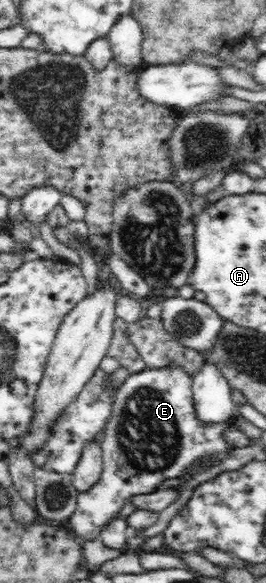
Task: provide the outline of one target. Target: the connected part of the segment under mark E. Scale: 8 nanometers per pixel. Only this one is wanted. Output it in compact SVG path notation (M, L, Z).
M165 367L157 369L147 368L144 371L131 374L119 387L119 392L116 394L116 401L113 402L112 406L112 417L109 418L108 424L105 426L104 441L100 443L103 450L103 467L100 479L93 484L87 492L80 493L77 508L67 520L70 528L80 539L93 541L95 538L100 538L100 529L107 525L109 521L117 517L117 514L122 509L125 502L129 501L129 498L132 496L138 494L151 495L155 490L159 490L158 486L163 480L167 480L167 478L179 478L183 473L186 473L191 469L197 469L197 466L201 466L201 464L208 464L208 468L210 468L227 457L229 448L225 443L225 439L223 439L223 433L231 424L234 424L234 418L231 416L228 420L225 420L225 422L213 422L212 425L202 426L202 422L198 420L194 413L192 386L193 376L189 376L181 367Z

